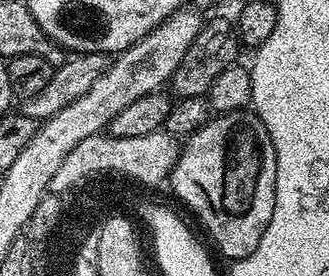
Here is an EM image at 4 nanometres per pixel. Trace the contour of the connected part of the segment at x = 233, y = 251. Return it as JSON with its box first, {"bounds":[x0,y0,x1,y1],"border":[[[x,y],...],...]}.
{"bounds":[168,108,278,260],"border":[[[243,108],[211,117],[184,143],[168,177],[177,201],[202,221],[224,257],[237,260],[256,252],[276,200],[278,161],[268,128],[257,114]]]}

